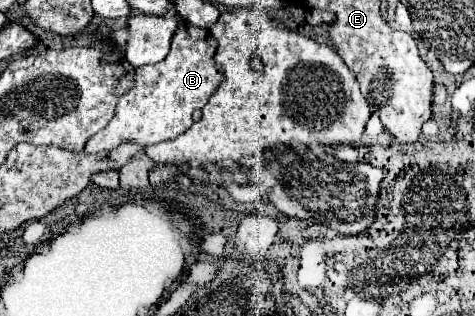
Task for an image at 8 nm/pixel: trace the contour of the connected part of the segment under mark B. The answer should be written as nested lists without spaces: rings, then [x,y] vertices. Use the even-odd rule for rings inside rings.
[[[181,23],[171,39],[169,55],[155,65],[143,65],[137,71],[135,89],[125,93],[115,109],[115,117],[105,129],[95,133],[81,153],[99,153],[117,147],[123,141],[135,141],[141,145],[155,145],[175,139],[191,127],[191,113],[201,109],[223,79],[223,73],[213,63],[217,41],[207,29],[191,23]]]

